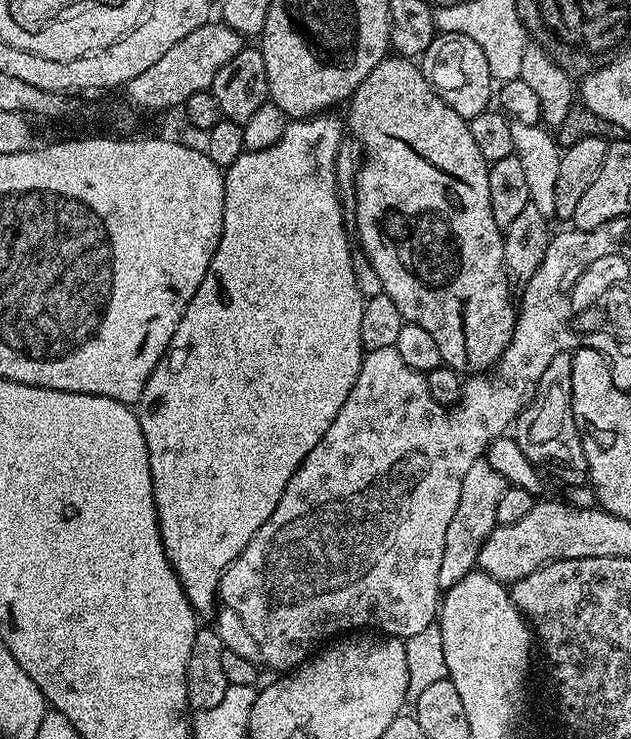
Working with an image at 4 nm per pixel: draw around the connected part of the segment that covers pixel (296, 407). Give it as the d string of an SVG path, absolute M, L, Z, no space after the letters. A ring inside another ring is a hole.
M336 114L309 116L306 120L292 120L285 123L282 138L278 138L278 142L274 142L265 148L245 150L238 158L238 162L234 162L226 169L224 172L224 217L222 218L222 234L218 242L218 250L214 250L214 258L210 258L210 266L206 270L206 278L202 278L202 286L198 286L198 290L194 290L194 298L190 298L190 306L186 306L186 310L182 314L182 322L178 322L178 330L174 330L174 338L170 338L170 346L162 354L158 366L154 366L154 370L146 382L146 390L142 390L140 395L138 415L142 426L142 434L146 438L146 450L150 458L150 478L154 486L154 502L156 503L156 517L160 527L162 546L166 550L166 558L176 571L176 577L179 578L180 585L184 588L190 606L197 614L204 614L204 612L212 614L217 611L222 574L228 569L230 562L234 562L234 558L238 558L238 554L242 554L242 550L250 542L250 538L254 538L254 534L258 534L262 522L266 522L266 518L270 518L270 514L274 514L278 502L282 502L282 490L286 490L286 482L290 482L290 478L294 478L294 474L306 458L306 454L310 454L310 450L314 450L314 446L318 446L322 434L326 434L326 430L330 430L330 422L334 422L334 418L338 418L338 410L342 410L342 402L346 402L346 398L350 398L350 390L354 390L358 370L362 366L366 355L360 337L362 334L362 310L364 309L366 297L358 290L358 281L354 278L354 266L350 262L350 228L349 225L348 228L344 225L344 208L340 205L342 193L338 183L338 175L336 176L336 159L340 156L340 139L343 138L344 132L346 136L346 128L341 117L339 120L338 117L332 115Z

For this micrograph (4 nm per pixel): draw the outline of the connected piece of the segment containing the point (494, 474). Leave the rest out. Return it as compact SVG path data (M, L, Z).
M481 458L474 462L474 466L470 466L462 481L458 510L454 510L454 518L450 518L450 526L446 529L446 546L442 550L442 566L438 570L440 589L447 590L454 586L454 582L466 578L466 574L473 572L479 565L482 546L497 526L498 502L509 487L509 481L504 481L503 474L494 465L487 464L487 459Z

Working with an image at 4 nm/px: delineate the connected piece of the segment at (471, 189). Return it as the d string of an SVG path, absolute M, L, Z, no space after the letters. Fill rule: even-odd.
M389 54L384 57L382 62L378 62L378 66L374 66L374 70L370 70L370 74L366 74L366 78L352 93L347 101L348 120L346 116L346 124L354 135L360 139L360 144L364 147L364 165L360 168L360 173L354 176L354 197L356 196L356 228L354 224L355 239L360 241L362 250L366 254L366 258L370 258L370 266L374 266L374 271L378 274L378 279L382 281L382 290L384 295L390 298L390 302L394 302L394 306L398 306L398 314L402 314L405 322L422 326L422 330L429 332L434 337L434 343L438 345L438 354L441 361L445 365L453 368L454 371L461 374L484 374L489 370L495 369L496 363L500 361L500 356L506 350L506 346L510 342L510 338L514 334L514 326L516 325L517 305L514 303L513 289L508 287L508 279L506 278L506 270L504 269L504 234L498 226L498 222L494 222L494 210L490 210L490 174L488 173L489 162L486 158L482 158L482 154L478 151L478 146L474 142L474 137L468 129L468 121L463 120L457 112L450 110L450 106L446 106L446 102L442 102L442 98L430 86L430 82L424 76L423 67L415 59L407 56L398 56Z

